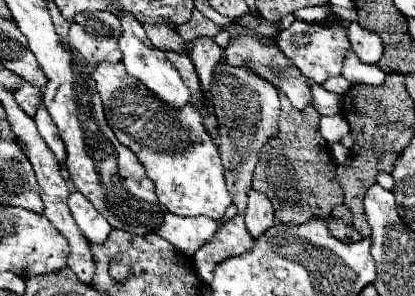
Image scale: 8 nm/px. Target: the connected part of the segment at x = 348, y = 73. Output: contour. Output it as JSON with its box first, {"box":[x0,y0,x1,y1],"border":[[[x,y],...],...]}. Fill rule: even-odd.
{"box":[341,50,387,86],"border":[[[353,50],[347,52],[341,74],[351,84],[371,84],[371,86],[381,86],[387,76],[377,64],[363,64],[359,58],[355,58]]]}

